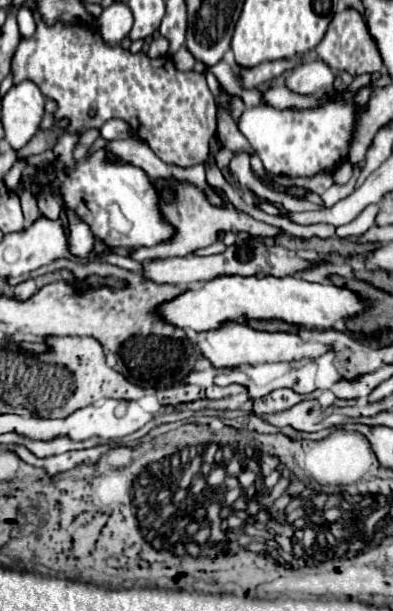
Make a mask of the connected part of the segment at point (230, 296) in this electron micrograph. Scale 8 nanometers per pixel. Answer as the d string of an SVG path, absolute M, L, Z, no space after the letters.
M221 275L207 281L199 289L189 289L177 295L171 301L163 301L157 305L157 315L175 327L193 329L193 331L209 331L217 329L225 321L243 323L249 319L281 319L285 323L293 323L305 329L331 329L335 321L353 317L365 309L365 303L359 295L349 289L335 285L319 285L307 283L299 277L285 275L283 279L275 279L273 275L265 277L241 277L241 275Z

